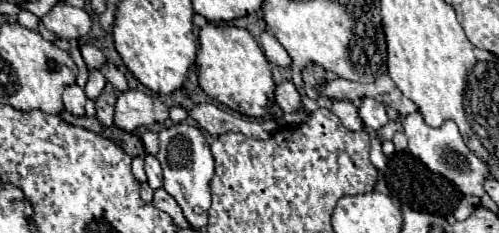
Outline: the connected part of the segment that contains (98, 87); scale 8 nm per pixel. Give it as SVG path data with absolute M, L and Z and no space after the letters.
M90 69L90 79L88 79L86 87L84 87L86 95L88 95L88 97L94 101L94 99L96 99L96 97L102 93L104 85L106 85L106 79L104 79L104 75L102 75L98 69Z

